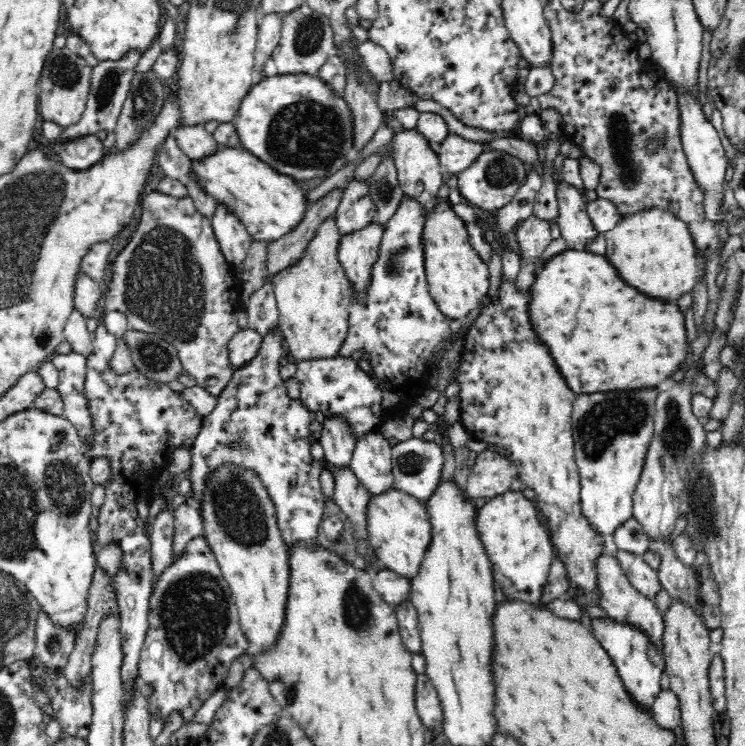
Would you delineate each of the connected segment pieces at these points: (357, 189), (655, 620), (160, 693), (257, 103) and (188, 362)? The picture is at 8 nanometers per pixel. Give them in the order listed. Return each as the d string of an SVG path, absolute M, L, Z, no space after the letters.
M358 178L341 189L342 198L334 216L340 234L358 230L376 218L376 203L372 201L370 190L370 181Z
M606 549L593 560L593 566L595 566L595 573L597 574L597 592L599 592L597 604L606 610L606 614L609 614L612 618L624 623L632 623L632 625L644 629L652 637L652 641L662 647L661 638L664 632L663 613L656 607L655 600L649 599L638 589L634 588L626 573L624 573L618 557L608 554Z
M204 536L190 540L186 552L160 576L149 600L148 620L148 632L138 659L138 675L152 688L152 694L148 696L149 713L152 718L160 718L165 725L171 722L172 712L179 713L184 726L194 724L196 712L202 704L214 692L226 688L226 674L234 660L248 660L250 649L250 639L240 627L238 607L229 584Z
M306 73L277 74L255 82L240 104L238 116L232 120L241 146L282 174L314 184L336 174L355 153L354 113L348 101L330 83Z
M155 190L144 195L140 203L142 210L134 234L110 264L110 277L102 290L105 311L124 315L130 329L156 333L172 344L185 373L194 377L198 387L217 398L237 370L230 361L228 344L240 330L238 314L245 310L243 283L226 261L210 219L198 211L189 196L176 198Z

